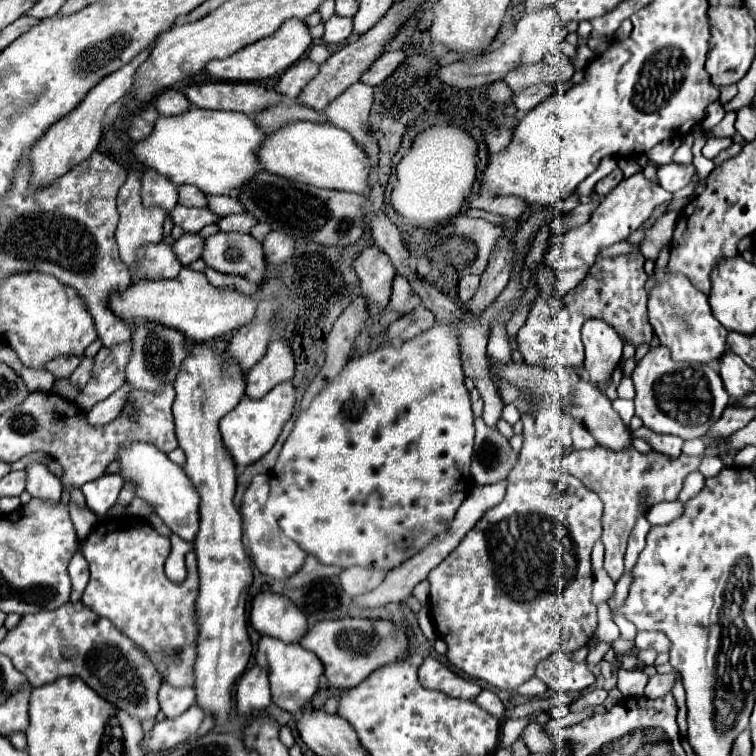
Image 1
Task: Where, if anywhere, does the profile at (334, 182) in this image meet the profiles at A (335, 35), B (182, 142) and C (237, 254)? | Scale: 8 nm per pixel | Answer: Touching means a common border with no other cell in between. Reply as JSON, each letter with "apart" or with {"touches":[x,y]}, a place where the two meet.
{"A":"apart","B":{"touches":[257,152]},"C":"apart"}

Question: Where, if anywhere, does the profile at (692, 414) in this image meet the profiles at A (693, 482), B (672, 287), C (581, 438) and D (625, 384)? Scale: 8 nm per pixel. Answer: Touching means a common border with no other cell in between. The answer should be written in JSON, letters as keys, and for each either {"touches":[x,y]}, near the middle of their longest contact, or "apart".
{"A":"apart","B":{"touches":[683,361]},"C":"apart","D":{"touches":[633,387]}}

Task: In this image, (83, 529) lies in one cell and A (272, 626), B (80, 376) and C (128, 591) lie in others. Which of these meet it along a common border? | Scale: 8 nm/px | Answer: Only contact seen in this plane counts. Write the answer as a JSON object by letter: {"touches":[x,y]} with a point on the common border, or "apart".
{"A":"apart","B":"apart","C":{"touches":[90,530]}}

